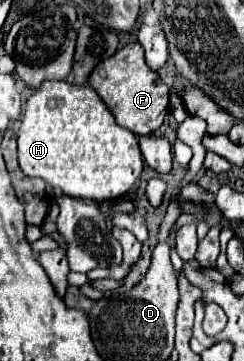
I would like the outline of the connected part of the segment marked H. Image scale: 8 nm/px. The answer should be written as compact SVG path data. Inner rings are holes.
M44 81L28 97L18 131L18 163L28 177L40 177L48 185L62 189L64 195L98 203L116 199L130 191L144 167L138 137L134 137L132 131L116 125L112 113L104 107L98 93L88 83L74 85L68 81Z

